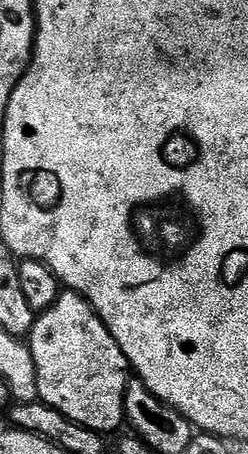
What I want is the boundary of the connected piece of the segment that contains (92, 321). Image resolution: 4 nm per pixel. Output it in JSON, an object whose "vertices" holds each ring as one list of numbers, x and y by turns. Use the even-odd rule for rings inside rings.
{"vertices":[[61,290,56,304,37,314,32,334,27,336,26,342,36,366,39,402,58,409,58,413,70,417,70,421,78,421,78,425,97,433,109,433,108,431,116,431,120,426,125,426,124,398,130,378,128,358,96,310,79,293]]}

